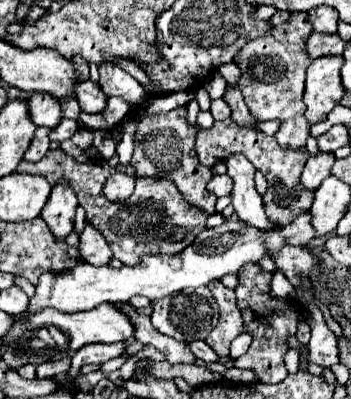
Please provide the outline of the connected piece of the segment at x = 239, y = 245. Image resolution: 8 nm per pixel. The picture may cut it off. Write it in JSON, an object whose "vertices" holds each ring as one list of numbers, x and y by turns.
{"vertices":[[309,210,301,212,293,222,277,226,273,230,257,230,241,220,225,220,221,226,205,228,193,240,193,244,189,244,181,254,175,256,147,256,137,266,121,266,119,269,81,262,73,270,61,274,41,274,37,292,21,316,43,310,47,306,53,306,59,312,81,312,105,302,127,302,135,294,141,294,153,302,183,288,209,286,225,274,237,274,245,264,257,264,263,258,271,258,283,246,307,246,315,238,315,228,311,220,313,216]]}

